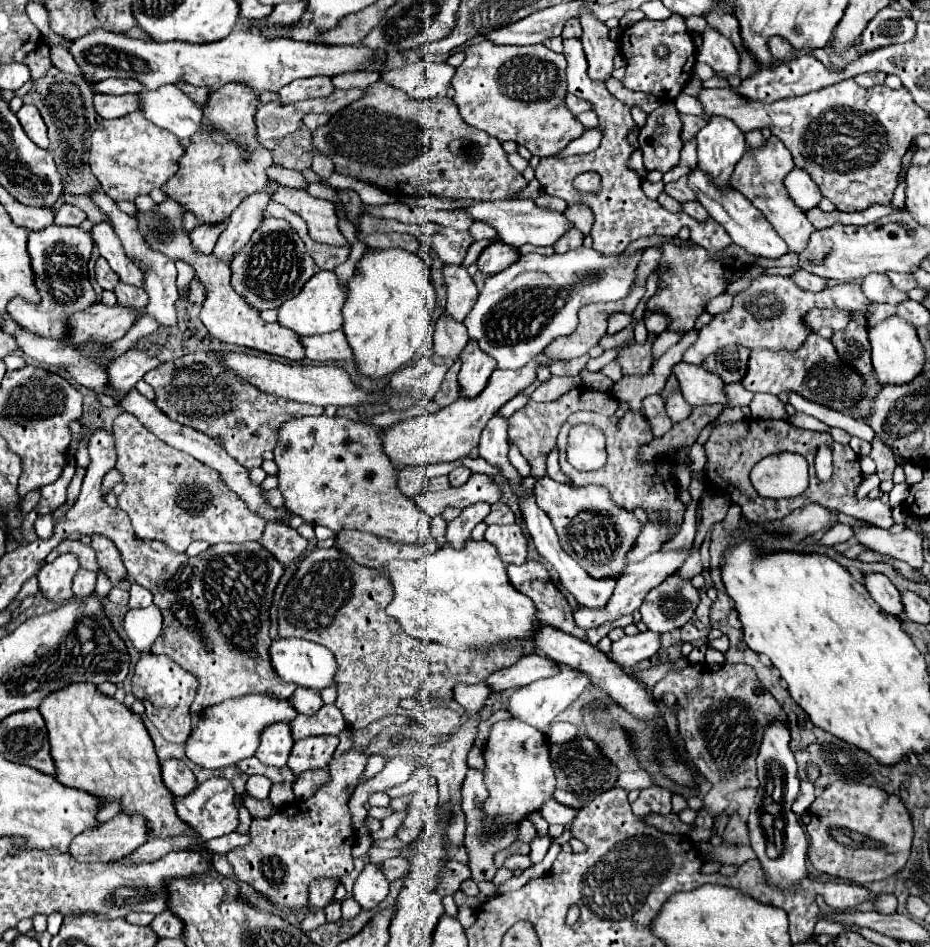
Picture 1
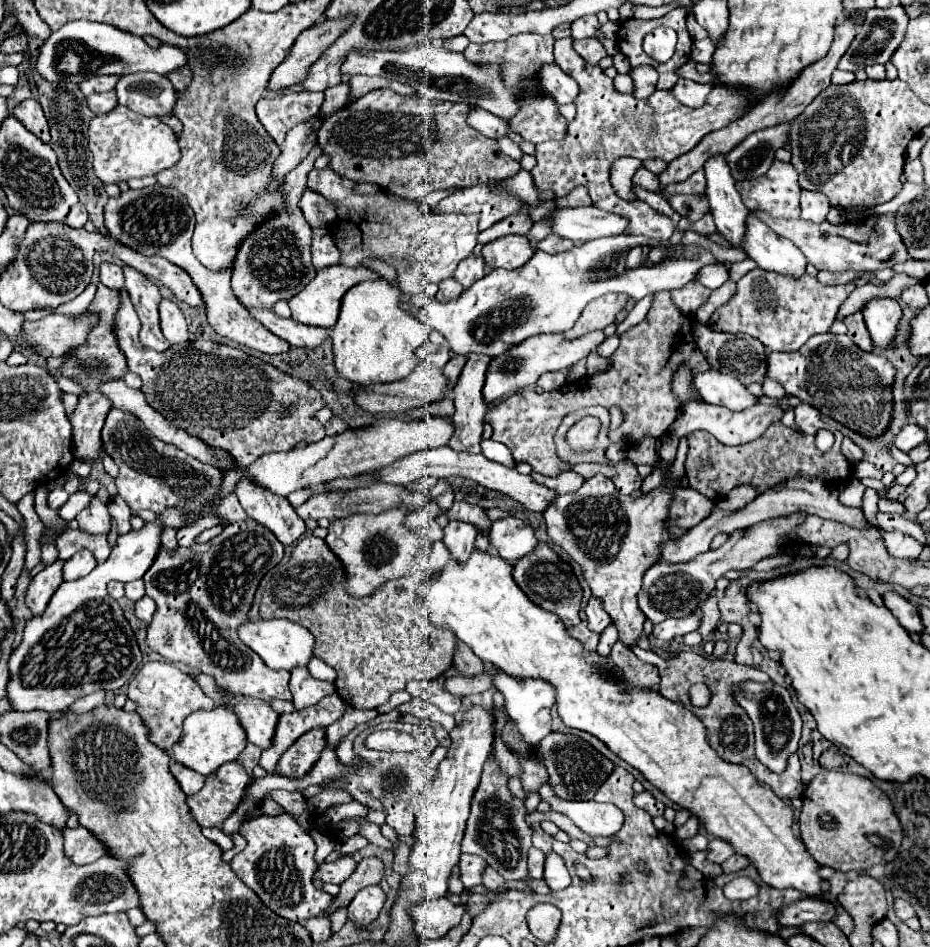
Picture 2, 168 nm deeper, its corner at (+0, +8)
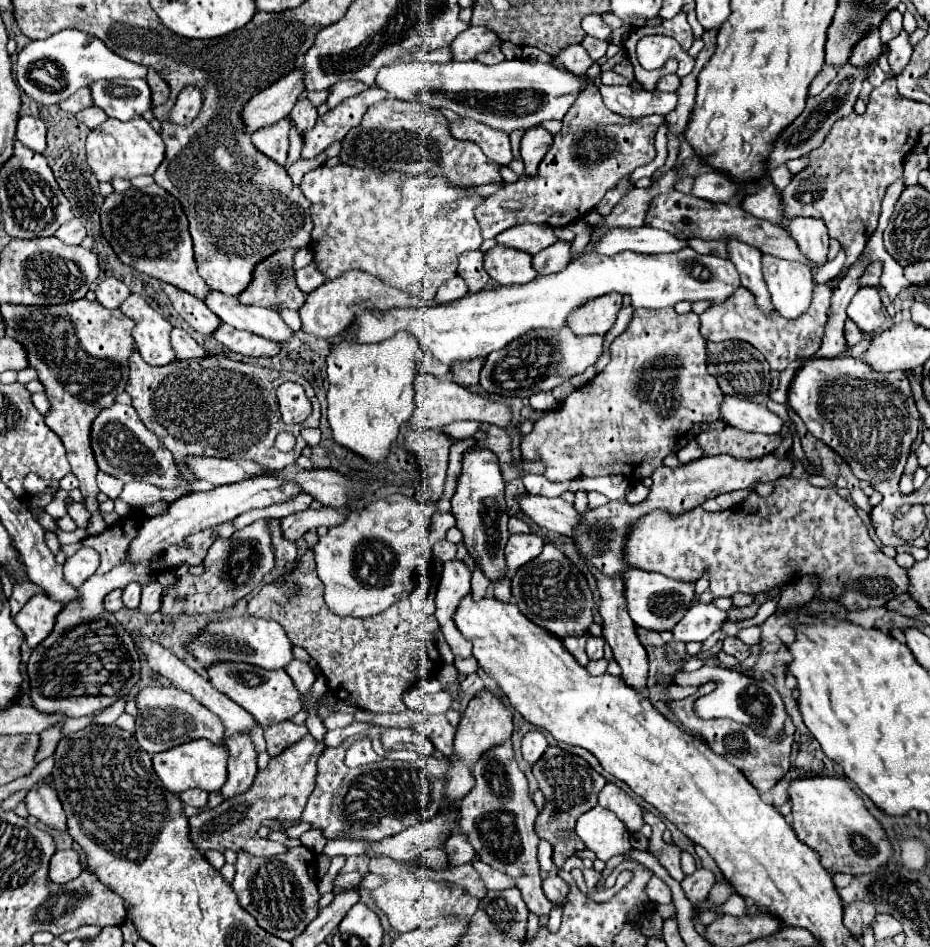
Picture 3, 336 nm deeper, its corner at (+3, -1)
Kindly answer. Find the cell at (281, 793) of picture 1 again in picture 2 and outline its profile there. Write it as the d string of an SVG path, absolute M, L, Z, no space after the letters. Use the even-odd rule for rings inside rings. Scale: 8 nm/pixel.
M333 692L333 694L325 696L321 702L317 702L315 706L295 710L291 714L281 714L277 734L275 734L275 746L261 754L259 764L269 774L276 774L277 760L281 758L283 750L287 750L301 734L305 734L313 728L325 730L329 724L337 722L343 716L345 708L347 708L347 704L343 702L343 698L339 698L339 694Z

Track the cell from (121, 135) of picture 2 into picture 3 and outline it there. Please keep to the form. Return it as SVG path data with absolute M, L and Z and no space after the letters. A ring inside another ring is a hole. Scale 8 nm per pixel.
M134 117L126 123L108 119L100 127L92 129L86 141L88 165L98 181L110 181L112 177L132 179L138 175L152 175L164 159L164 141L142 117Z

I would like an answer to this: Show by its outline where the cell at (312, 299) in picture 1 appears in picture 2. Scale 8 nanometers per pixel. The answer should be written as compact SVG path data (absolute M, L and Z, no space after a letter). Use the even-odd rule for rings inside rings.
M335 264L335 266L327 266L327 268L321 268L317 270L315 278L299 292L295 294L291 300L289 300L289 308L291 308L291 318L295 322L301 322L301 324L307 324L307 326L321 326L321 328L333 328L335 322L337 322L337 316L339 316L339 306L341 306L341 298L343 294L355 286L357 282L363 282L363 280L375 280L377 274L367 270L367 268L349 268L349 266L341 266L341 264Z

